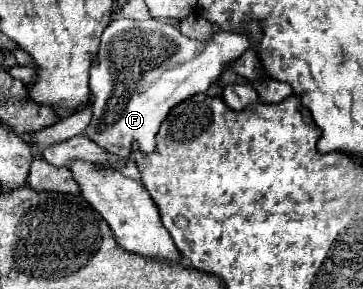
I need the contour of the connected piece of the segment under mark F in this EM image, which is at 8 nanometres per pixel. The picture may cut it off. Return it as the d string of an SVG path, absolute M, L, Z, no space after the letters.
M113 19L107 29L101 35L97 57L91 65L91 77L89 77L89 89L93 95L93 119L85 131L85 135L95 141L99 147L119 155L127 157L131 153L133 141L139 143L139 149L149 153L155 149L155 135L159 131L161 121L167 117L169 109L181 103L183 99L205 93L211 83L219 79L225 65L233 59L237 59L245 49L251 47L251 41L233 31L219 31L213 35L209 43L193 41L185 37L177 27L173 27L167 21L159 19Z

